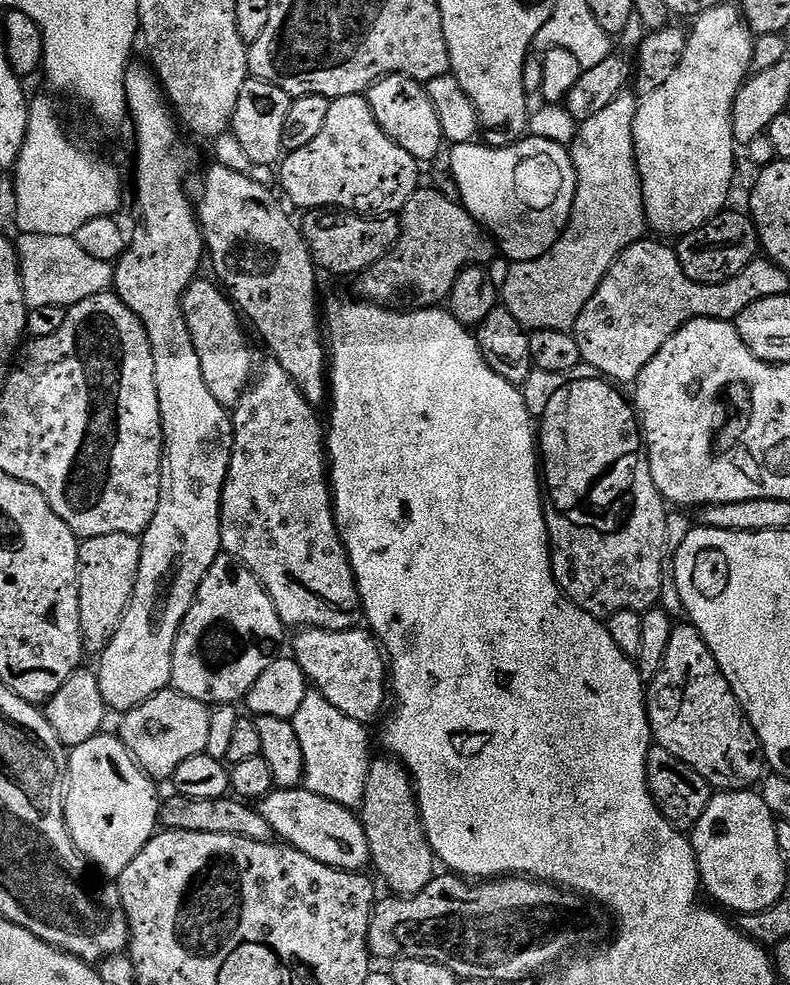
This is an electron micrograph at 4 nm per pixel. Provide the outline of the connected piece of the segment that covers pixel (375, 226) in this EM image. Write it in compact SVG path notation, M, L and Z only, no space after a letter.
M326 208L309 211L305 216L308 217L302 220L302 231L317 265L336 276L355 277L373 268L383 256L391 253L400 237L399 219L392 214L383 218L369 218L358 212Z

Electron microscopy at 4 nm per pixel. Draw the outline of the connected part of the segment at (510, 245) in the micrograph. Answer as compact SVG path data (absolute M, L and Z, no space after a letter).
M533 135L505 143L505 148L487 148L480 143L453 144L447 153L452 180L460 191L459 203L495 237L499 251L505 252L509 261L544 256L558 242L572 216L576 171L569 149Z

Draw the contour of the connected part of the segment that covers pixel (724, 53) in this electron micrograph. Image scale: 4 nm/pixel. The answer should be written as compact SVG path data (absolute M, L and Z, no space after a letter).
M721 2L718 6L714 6L710 10L701 12L699 16L691 21L692 28L687 33L687 42L685 53L682 54L681 64L674 74L667 79L666 84L654 91L654 94L643 97L639 101L636 117L634 118L634 150L636 151L636 165L638 166L638 174L642 182L642 194L644 195L644 218L649 229L652 228L661 237L673 236L679 238L690 234L694 230L701 228L706 222L710 222L715 216L725 211L728 195L732 192L732 179L736 176L736 151L738 145L736 143L736 135L732 133L732 107L736 101L736 95L739 94L741 88L744 87L744 81L749 79L752 72L752 41L754 33L748 29L748 24L744 21L743 11L739 7L736 8L728 2Z

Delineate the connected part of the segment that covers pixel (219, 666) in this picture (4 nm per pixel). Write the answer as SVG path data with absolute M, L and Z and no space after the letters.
M221 554L204 575L196 600L176 635L171 687L184 696L209 706L243 701L254 682L258 682L258 678L266 674L266 666L270 666L279 653L276 651L284 640L284 632L286 633L286 626L280 621L278 610L268 597L268 591L261 586L260 579L234 557Z

